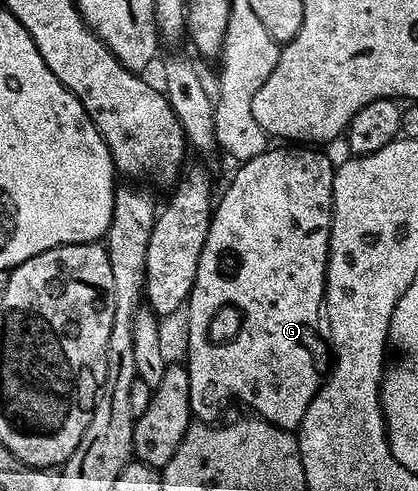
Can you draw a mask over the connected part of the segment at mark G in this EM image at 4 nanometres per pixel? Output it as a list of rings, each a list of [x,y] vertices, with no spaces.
[[[283,145],[280,151],[268,149],[261,152],[257,157],[253,157],[248,163],[239,163],[236,166],[235,176],[231,179],[231,184],[223,191],[223,196],[218,196],[217,202],[214,204],[211,212],[211,224],[207,230],[205,237],[205,245],[201,249],[201,257],[197,265],[197,277],[193,281],[193,289],[191,296],[187,299],[185,304],[185,312],[187,311],[187,359],[185,358],[185,366],[189,373],[189,397],[191,398],[191,414],[199,421],[215,421],[219,414],[223,411],[222,403],[227,403],[230,399],[236,399],[239,403],[244,403],[247,407],[252,407],[254,414],[258,418],[269,421],[278,427],[285,427],[288,429],[298,428],[299,422],[305,417],[305,413],[309,409],[309,405],[313,401],[313,397],[319,392],[321,384],[324,382],[325,376],[329,371],[329,347],[325,342],[324,336],[321,334],[321,312],[324,310],[323,306],[323,290],[327,287],[327,254],[329,253],[329,237],[331,236],[331,206],[333,205],[333,177],[335,176],[336,164],[331,163],[331,159],[326,155],[326,150],[316,149],[311,145]]]

